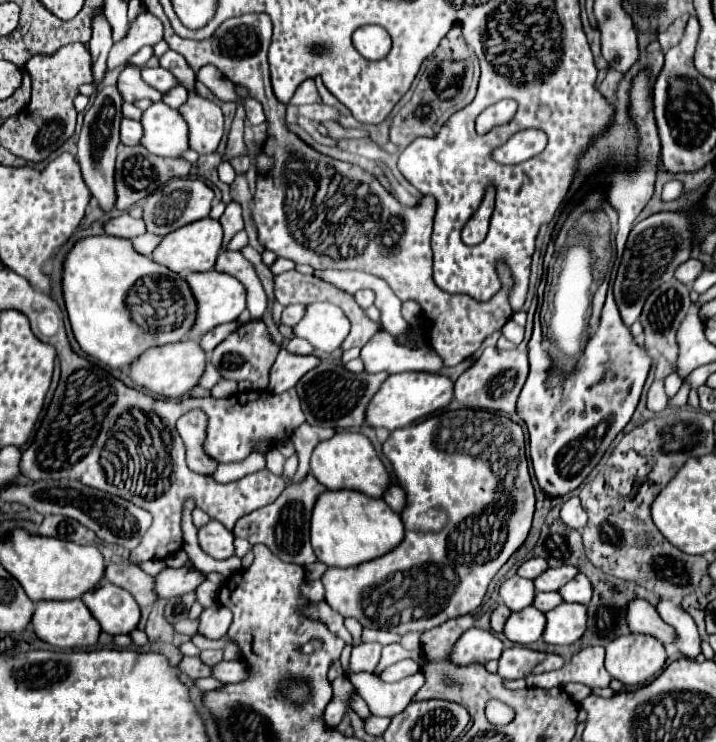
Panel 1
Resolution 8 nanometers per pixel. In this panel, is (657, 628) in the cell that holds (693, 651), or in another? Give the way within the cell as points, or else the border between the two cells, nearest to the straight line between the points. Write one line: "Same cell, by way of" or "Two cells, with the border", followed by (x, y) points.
Two cells, with the border (656, 607), (659, 616), (661, 616), (661, 618), (664, 621), (667, 621), (667, 624), (673, 626), (675, 632), (677, 633), (677, 641), (675, 648)

